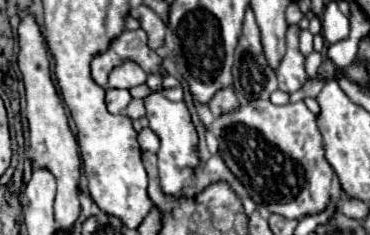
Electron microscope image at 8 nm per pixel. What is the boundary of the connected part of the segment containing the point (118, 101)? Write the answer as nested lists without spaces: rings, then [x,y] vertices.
[[[106,91],[106,105],[110,113],[122,113],[122,109],[130,103],[130,93],[128,91]]]

